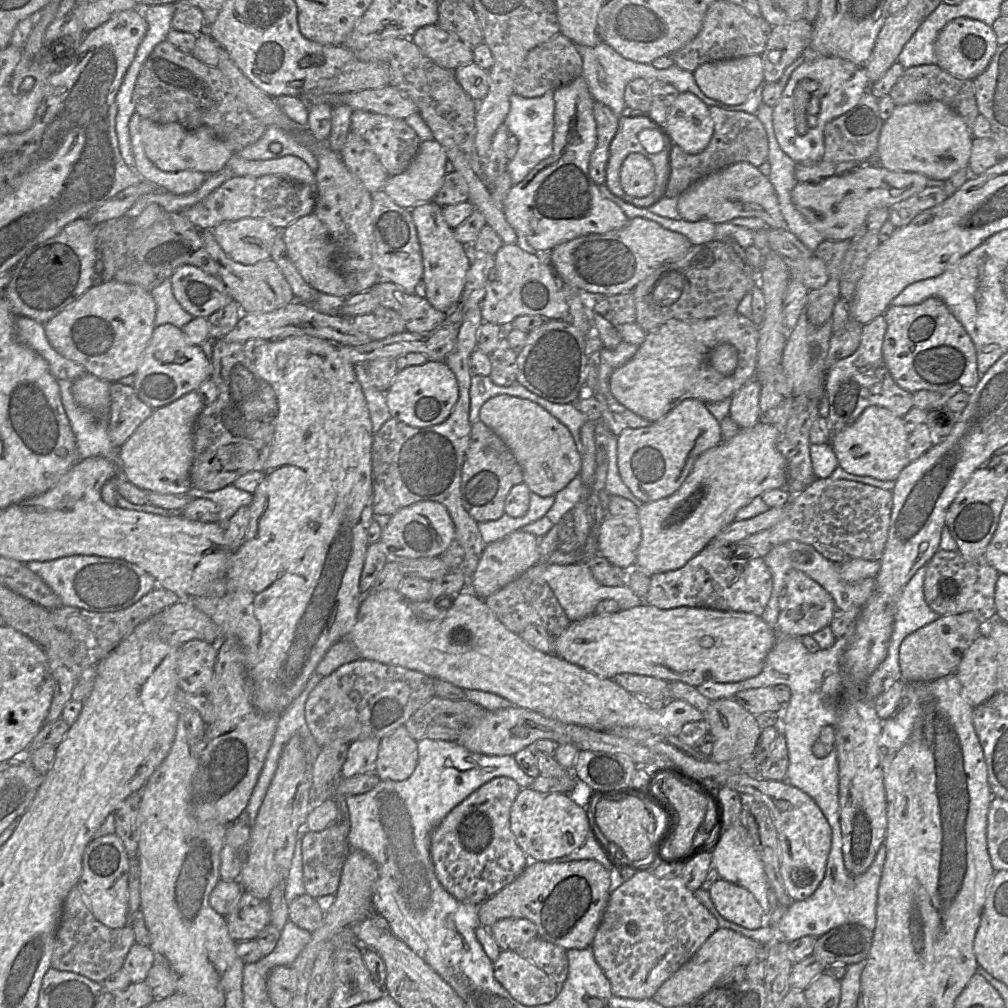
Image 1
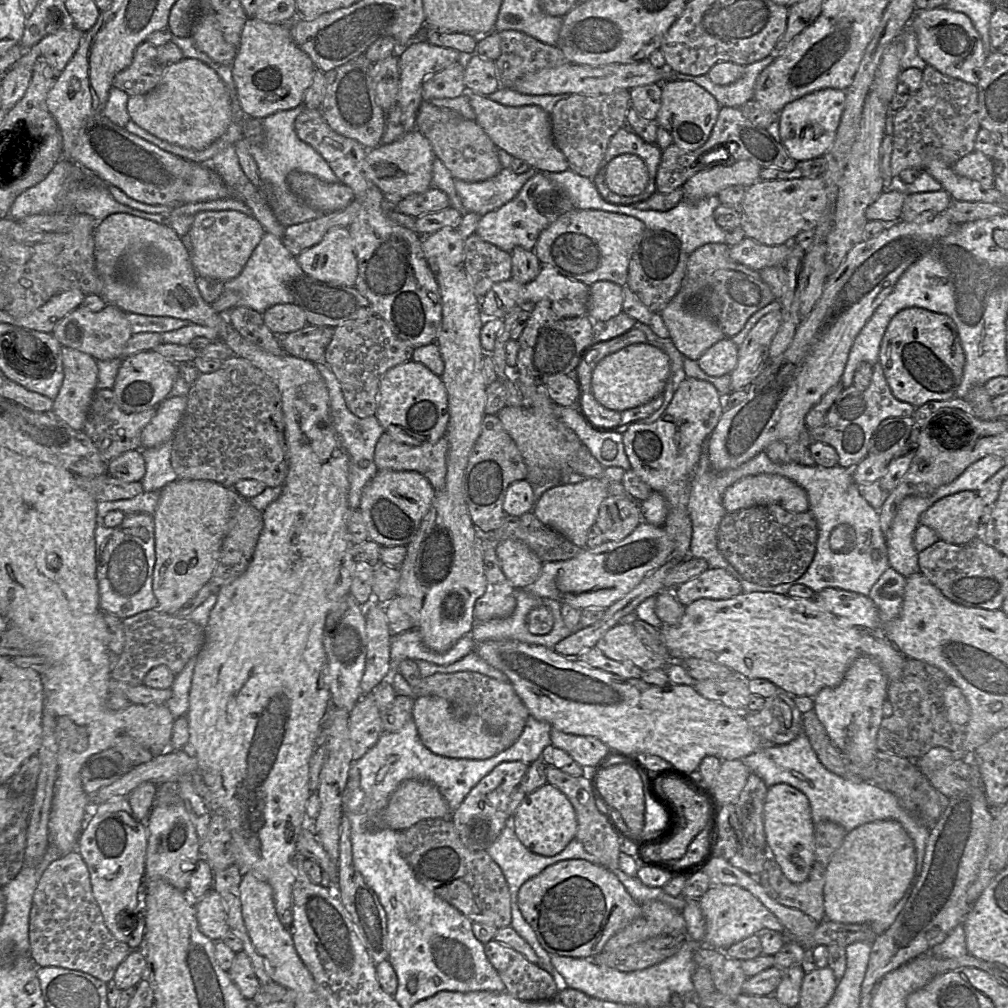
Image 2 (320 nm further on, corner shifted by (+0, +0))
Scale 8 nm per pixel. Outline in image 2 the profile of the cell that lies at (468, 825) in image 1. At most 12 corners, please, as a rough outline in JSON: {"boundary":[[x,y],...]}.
{"boundary":[[502,762],[452,813],[462,842],[487,850],[510,823],[528,766]]}

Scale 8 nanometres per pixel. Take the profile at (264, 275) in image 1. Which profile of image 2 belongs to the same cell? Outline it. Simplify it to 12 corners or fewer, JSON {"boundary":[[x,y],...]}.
{"boundary":[[295,303],[275,304],[262,317],[275,335],[307,325]]}

